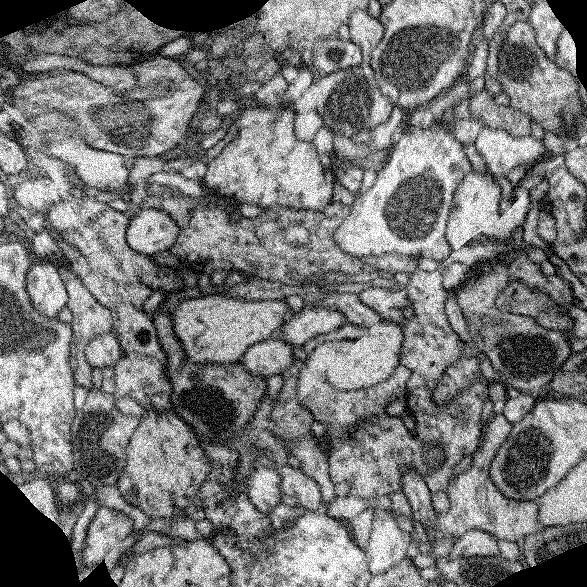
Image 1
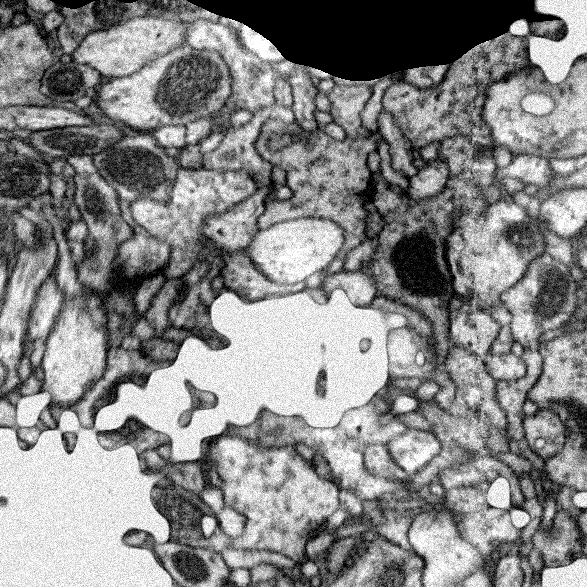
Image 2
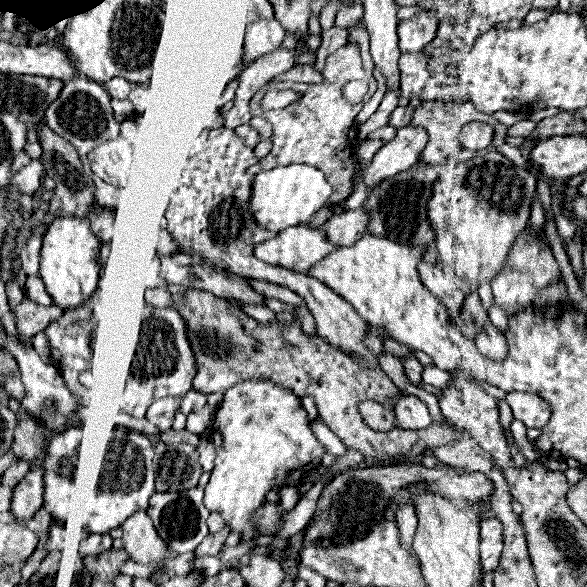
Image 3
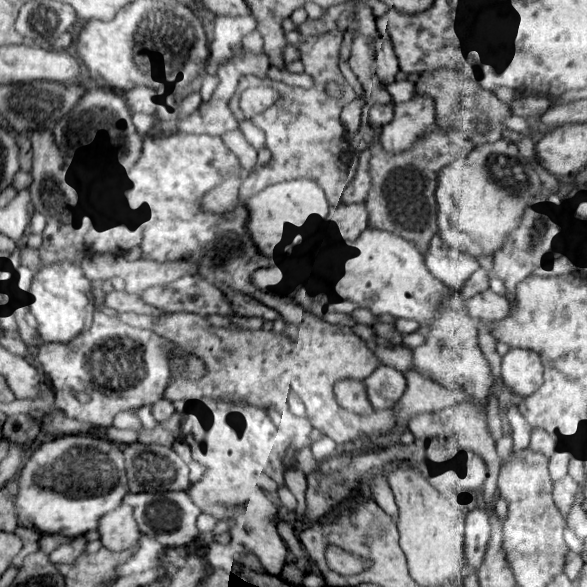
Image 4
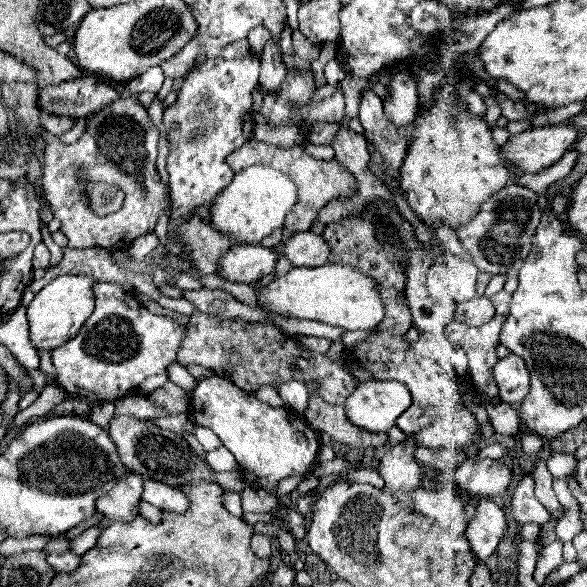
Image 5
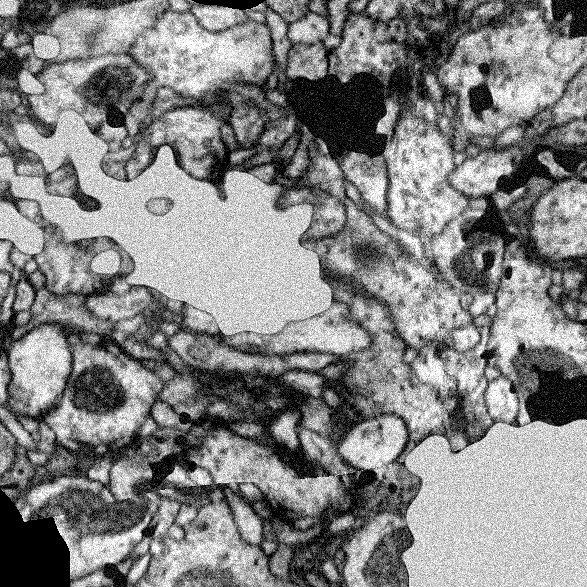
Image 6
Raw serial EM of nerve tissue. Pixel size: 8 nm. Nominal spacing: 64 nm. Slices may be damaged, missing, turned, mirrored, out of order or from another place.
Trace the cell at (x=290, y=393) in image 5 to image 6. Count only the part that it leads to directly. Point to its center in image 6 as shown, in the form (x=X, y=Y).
(x=284, y=429)

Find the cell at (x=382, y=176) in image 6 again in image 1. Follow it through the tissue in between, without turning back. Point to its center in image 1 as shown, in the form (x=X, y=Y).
(x=297, y=485)

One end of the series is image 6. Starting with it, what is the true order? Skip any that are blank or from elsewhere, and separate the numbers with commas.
6, 5, 1, 2, 4, 3

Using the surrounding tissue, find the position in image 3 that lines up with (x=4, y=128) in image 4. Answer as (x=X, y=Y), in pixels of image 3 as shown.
(x=0, y=112)

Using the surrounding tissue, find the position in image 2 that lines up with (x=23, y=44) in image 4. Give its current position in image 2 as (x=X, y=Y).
(x=46, y=103)

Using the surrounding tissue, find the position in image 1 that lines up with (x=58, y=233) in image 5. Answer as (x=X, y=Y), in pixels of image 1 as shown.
(x=541, y=258)

